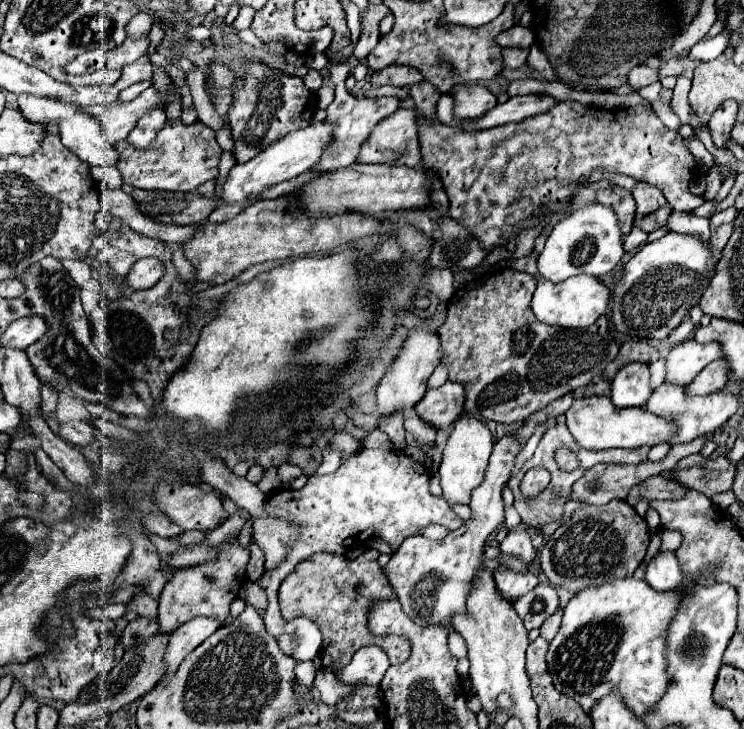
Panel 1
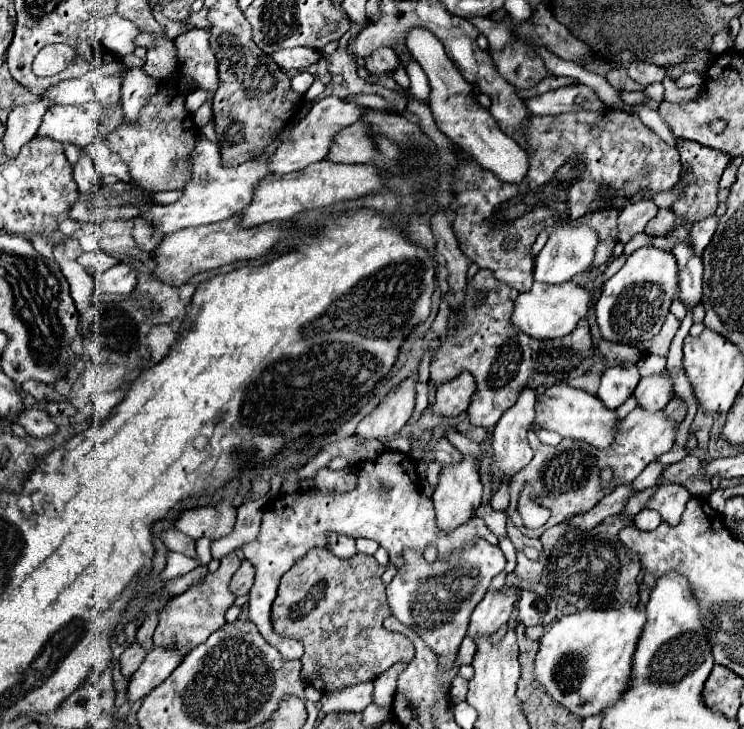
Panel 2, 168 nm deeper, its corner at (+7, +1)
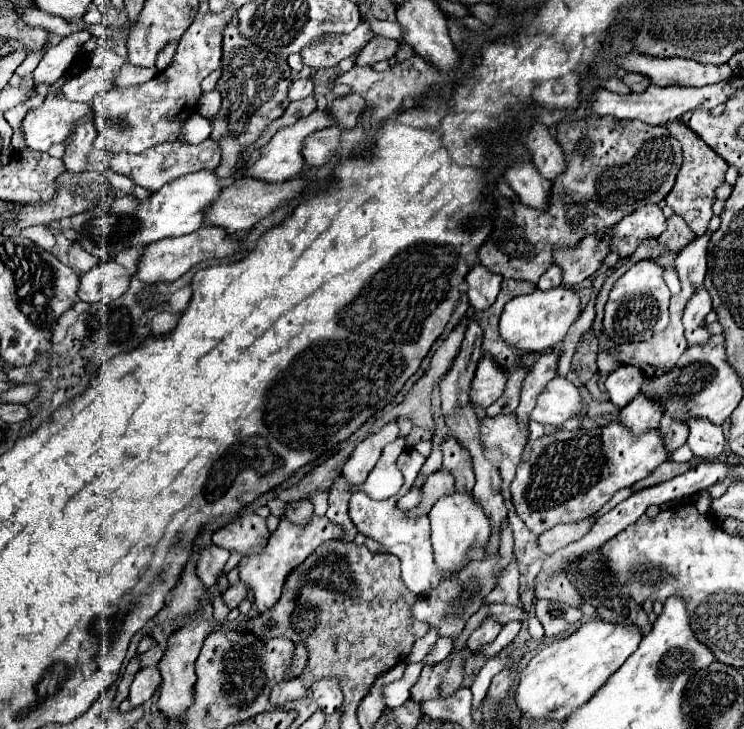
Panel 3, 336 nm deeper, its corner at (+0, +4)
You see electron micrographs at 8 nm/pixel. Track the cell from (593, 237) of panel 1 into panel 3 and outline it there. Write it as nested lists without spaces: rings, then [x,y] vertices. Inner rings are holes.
[[[553,264],[537,282],[537,288],[539,290],[551,290],[551,288],[557,288],[561,286],[561,270],[557,264]]]

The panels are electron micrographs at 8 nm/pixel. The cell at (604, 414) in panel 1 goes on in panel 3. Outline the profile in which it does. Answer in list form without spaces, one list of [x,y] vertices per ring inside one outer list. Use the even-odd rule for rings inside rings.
[[[557,376],[537,396],[537,404],[531,412],[531,420],[539,424],[561,426],[565,420],[579,416],[581,408],[583,408],[583,398],[579,388],[569,380]]]

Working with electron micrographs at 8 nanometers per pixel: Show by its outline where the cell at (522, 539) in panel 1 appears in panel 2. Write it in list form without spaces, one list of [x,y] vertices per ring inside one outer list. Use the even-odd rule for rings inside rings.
[[[516,551],[516,569],[514,573],[530,583],[538,583],[542,573],[544,573],[544,565],[540,561],[532,561],[524,555],[524,551]]]

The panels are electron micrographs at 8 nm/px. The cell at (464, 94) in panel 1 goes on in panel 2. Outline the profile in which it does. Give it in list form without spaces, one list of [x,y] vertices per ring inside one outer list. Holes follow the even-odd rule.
[[[412,29],[408,33],[408,49],[412,57],[420,63],[424,73],[430,81],[430,109],[434,113],[438,129],[450,137],[456,145],[460,145],[464,151],[470,151],[470,155],[486,169],[490,169],[494,175],[498,175],[502,181],[518,183],[524,179],[528,171],[528,157],[526,151],[510,139],[496,123],[496,119],[490,115],[486,107],[482,107],[474,99],[474,87],[460,75],[460,71],[454,67],[450,57],[444,51],[444,45],[426,29]]]

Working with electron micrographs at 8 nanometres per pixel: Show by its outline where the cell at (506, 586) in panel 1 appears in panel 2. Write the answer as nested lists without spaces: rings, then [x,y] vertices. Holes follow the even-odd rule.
[[[516,587],[510,589],[498,589],[498,591],[488,591],[482,599],[482,603],[478,603],[478,607],[472,613],[472,621],[468,627],[468,637],[476,637],[476,635],[492,635],[496,633],[502,625],[508,623],[512,611],[514,611],[514,603],[518,601],[516,595]]]

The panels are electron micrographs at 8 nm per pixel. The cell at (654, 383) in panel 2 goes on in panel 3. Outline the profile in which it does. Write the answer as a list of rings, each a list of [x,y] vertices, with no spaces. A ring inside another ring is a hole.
[[[639,394],[621,410],[619,422],[623,422],[623,426],[629,428],[633,436],[641,436],[657,428],[661,416],[663,416],[663,410],[659,408],[659,404]]]

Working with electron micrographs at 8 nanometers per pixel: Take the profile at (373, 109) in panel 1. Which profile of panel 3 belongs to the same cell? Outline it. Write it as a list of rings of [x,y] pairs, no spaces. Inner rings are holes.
[[[315,110],[311,112],[309,116],[297,120],[297,124],[291,124],[291,126],[285,126],[281,128],[271,140],[267,146],[261,148],[261,156],[243,170],[245,176],[251,176],[255,180],[263,180],[263,182],[285,182],[289,178],[293,178],[295,174],[299,174],[303,168],[305,168],[305,162],[301,158],[301,146],[303,146],[303,140],[319,130],[319,128],[327,128],[329,124],[333,122],[333,116],[329,116],[327,110]]]

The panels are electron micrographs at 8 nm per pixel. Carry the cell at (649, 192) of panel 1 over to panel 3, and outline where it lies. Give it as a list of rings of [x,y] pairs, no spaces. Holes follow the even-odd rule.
[[[657,204],[643,206],[633,214],[625,216],[611,230],[611,250],[627,260],[645,238],[659,238],[667,228],[667,218]]]

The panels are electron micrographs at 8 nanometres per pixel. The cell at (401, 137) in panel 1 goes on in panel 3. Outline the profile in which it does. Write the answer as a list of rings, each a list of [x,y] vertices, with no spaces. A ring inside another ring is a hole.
[[[329,126],[325,130],[317,130],[313,134],[309,134],[305,138],[305,144],[303,144],[303,160],[307,166],[323,166],[331,152],[335,152],[337,144],[339,144],[339,136],[341,136],[341,130],[337,126]]]

